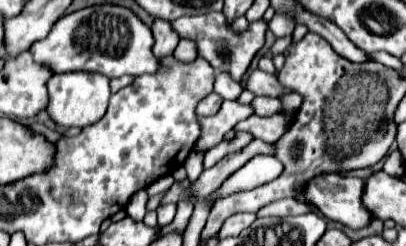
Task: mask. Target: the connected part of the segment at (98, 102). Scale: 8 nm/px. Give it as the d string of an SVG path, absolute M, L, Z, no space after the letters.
M66 72L66 74L54 74L48 82L48 104L46 112L48 116L62 128L84 128L100 118L104 118L108 100L110 100L110 86L108 78L96 72Z

